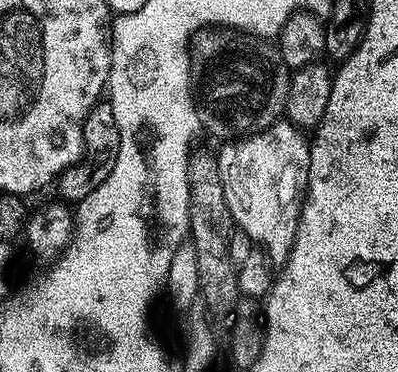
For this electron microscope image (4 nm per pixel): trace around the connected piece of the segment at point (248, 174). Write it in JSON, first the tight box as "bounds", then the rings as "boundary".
{"bounds":[215,121,309,265],"boundary":[[[278,121],[246,139],[222,142],[220,147],[221,152],[216,152],[215,158],[223,181],[223,197],[227,197],[227,209],[231,211],[236,230],[242,231],[254,248],[264,252],[270,264],[284,265],[295,245],[301,205],[305,190],[309,188],[309,143],[306,136],[292,123]]]}

